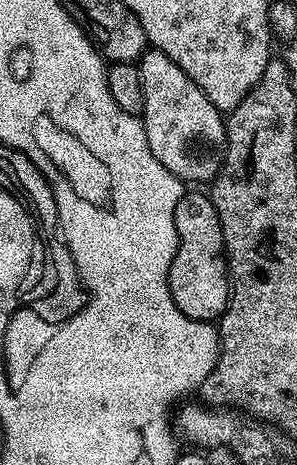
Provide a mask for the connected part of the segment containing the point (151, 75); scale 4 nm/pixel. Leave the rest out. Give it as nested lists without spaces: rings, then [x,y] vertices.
[[[155,48],[145,50],[138,65],[144,93],[142,121],[146,140],[150,144],[150,152],[154,152],[162,168],[166,168],[181,182],[185,184],[211,183],[224,167],[224,155],[228,152],[228,127],[225,115],[205,96],[202,88],[198,88],[198,84],[194,84],[194,80],[190,80],[190,76],[186,76],[186,72],[182,72],[182,68],[178,68],[178,64],[174,64],[174,60],[170,60],[170,56],[166,56],[161,50]]]

